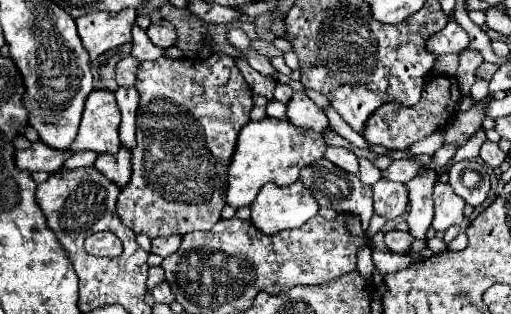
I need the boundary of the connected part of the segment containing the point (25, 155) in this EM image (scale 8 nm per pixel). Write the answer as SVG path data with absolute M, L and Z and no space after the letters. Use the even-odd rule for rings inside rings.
M40 140L40 142L34 142L28 150L18 150L16 162L18 162L18 168L22 168L22 170L30 170L30 172L44 170L48 174L54 174L54 172L62 170L64 162L72 154L74 154L72 150L54 150Z

